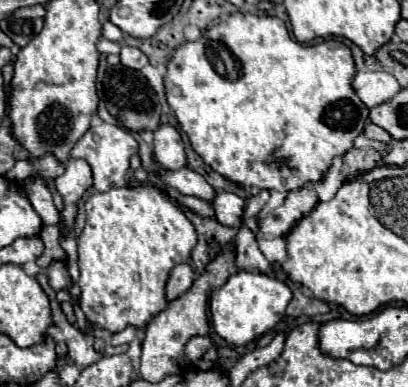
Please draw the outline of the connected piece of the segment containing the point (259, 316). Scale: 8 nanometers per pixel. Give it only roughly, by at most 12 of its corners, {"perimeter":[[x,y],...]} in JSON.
{"perimeter":[[236,272],[210,296],[228,344],[274,330],[292,290],[262,272]]}

